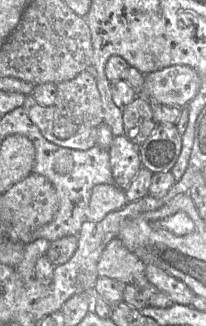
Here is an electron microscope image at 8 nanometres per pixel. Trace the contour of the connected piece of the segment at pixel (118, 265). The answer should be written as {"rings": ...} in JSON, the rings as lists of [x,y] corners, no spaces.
{"rings":[[[119,238],[111,240],[98,262],[99,277],[108,277],[131,284],[145,278],[146,264],[131,252]]]}

